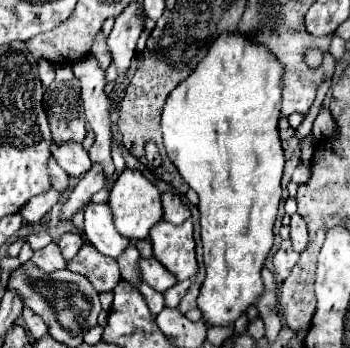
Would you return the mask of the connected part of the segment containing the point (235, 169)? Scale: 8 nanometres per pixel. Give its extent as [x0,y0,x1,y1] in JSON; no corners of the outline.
[161,32,283,326]

